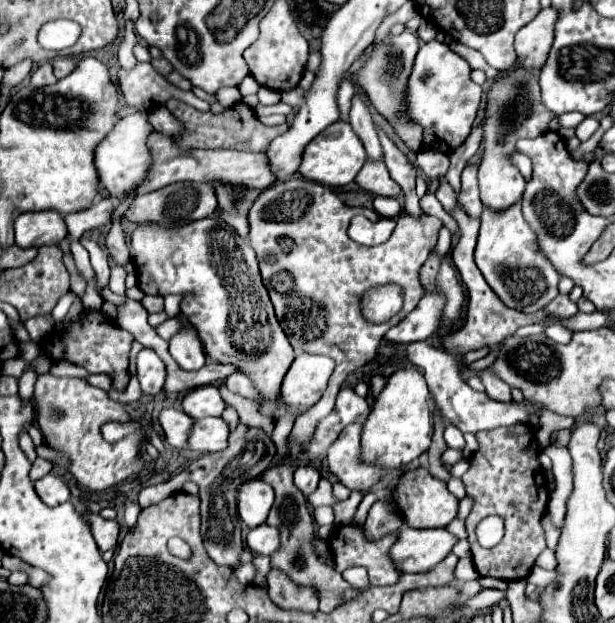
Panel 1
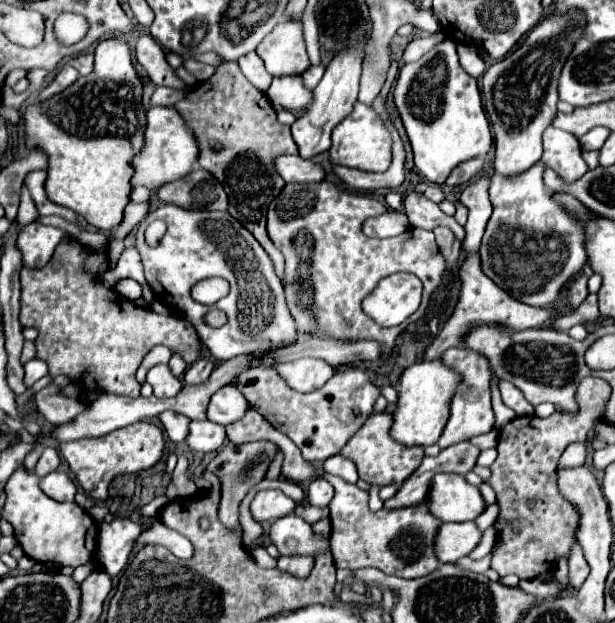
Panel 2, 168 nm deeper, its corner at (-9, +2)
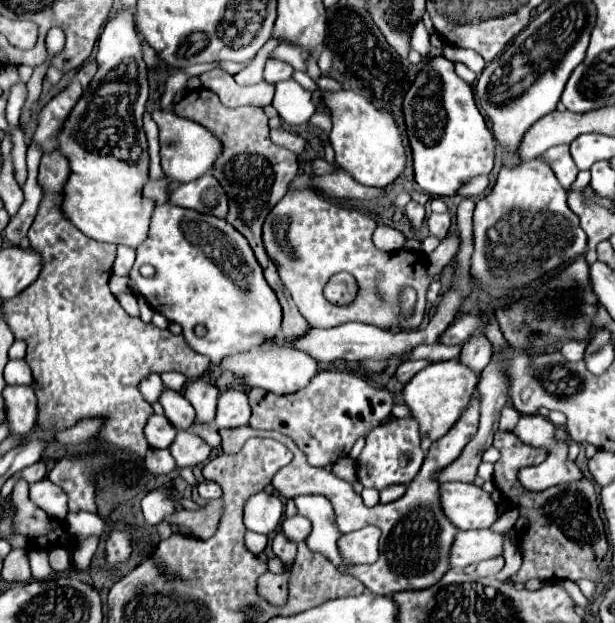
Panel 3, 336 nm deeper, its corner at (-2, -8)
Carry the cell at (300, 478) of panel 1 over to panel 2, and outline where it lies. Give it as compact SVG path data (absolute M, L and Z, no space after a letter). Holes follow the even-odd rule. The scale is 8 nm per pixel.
M313 479L307 487L307 501L311 505L319 505L319 507L327 507L331 503L333 497L333 487L329 481L325 479Z

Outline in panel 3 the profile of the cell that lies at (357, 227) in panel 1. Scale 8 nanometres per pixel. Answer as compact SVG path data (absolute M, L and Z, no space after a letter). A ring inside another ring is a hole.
M380 223L380 225L376 227L374 235L372 235L372 241L374 241L374 245L376 245L378 249L392 253L392 251L398 251L398 249L404 247L406 235L404 235L402 231L398 231L398 229L390 227L390 225Z

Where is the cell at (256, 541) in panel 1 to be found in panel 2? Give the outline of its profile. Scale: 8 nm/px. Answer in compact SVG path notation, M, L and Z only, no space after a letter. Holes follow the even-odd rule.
M291 513L277 519L269 531L271 541L277 545L281 555L315 555L325 553L329 543L325 537L315 537L313 529L299 515Z

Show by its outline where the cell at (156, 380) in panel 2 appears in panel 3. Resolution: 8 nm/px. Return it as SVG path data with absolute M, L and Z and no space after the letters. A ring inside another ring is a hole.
M170 389L162 391L158 403L164 407L164 415L170 419L170 423L176 429L188 429L196 419L194 407L178 391L170 391Z

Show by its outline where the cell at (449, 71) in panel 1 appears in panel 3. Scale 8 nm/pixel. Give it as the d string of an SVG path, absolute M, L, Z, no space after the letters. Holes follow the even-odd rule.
M430 57L416 73L404 95L402 113L412 149L414 179L424 193L432 197L454 195L470 177L492 171L496 141L474 103L472 87L454 73L454 63L446 57Z

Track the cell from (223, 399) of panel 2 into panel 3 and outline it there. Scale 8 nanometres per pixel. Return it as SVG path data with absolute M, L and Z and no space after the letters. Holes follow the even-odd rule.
M228 389L218 397L218 409L214 425L218 429L234 429L248 425L250 407L244 389Z

